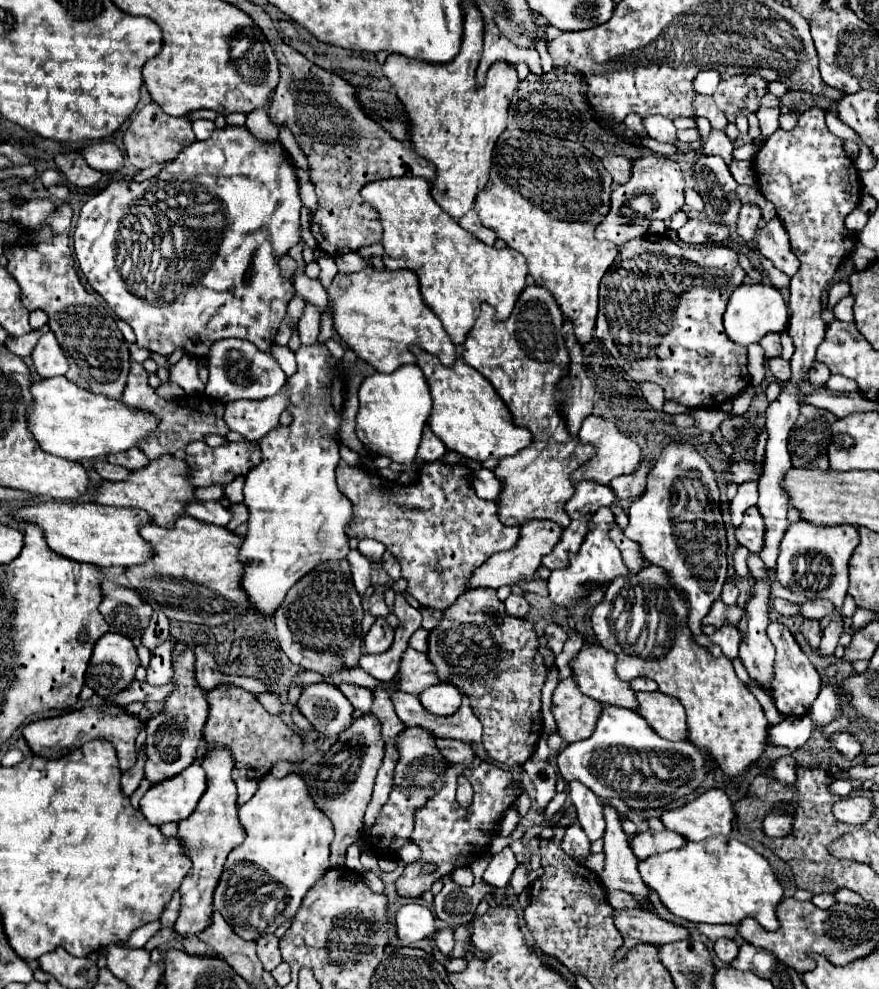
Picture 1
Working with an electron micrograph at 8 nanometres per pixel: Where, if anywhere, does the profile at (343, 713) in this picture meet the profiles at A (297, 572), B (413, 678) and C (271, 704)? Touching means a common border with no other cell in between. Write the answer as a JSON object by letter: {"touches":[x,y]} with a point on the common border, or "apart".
{"A":"apart","B":"apart","C":"apart"}

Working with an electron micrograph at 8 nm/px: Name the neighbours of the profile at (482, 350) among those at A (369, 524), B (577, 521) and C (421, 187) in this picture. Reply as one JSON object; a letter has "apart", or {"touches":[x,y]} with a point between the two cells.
{"A":{"touches":[503,522]},"B":{"touches":[566,510]},"C":{"touches":[494,313]}}

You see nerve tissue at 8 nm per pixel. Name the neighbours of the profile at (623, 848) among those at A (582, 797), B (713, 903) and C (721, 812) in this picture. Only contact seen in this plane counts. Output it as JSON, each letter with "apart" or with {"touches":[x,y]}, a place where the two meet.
{"A":{"touches":[604,820]},"B":{"touches":[640,874]},"C":"apart"}

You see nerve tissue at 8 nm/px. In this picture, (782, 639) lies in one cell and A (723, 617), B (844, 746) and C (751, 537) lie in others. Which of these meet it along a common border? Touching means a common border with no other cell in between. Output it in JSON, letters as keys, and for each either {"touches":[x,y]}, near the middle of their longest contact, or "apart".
{"A":"apart","B":"apart","C":"apart"}

